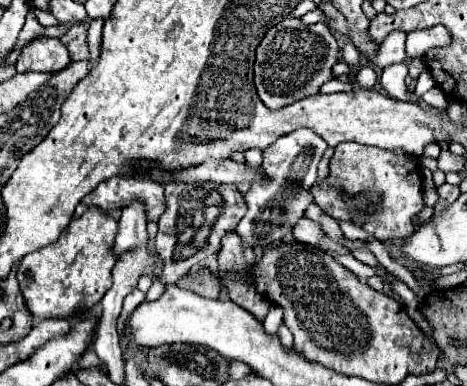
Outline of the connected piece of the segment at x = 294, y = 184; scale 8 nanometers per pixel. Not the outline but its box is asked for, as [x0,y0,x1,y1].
[237,128,327,248]

